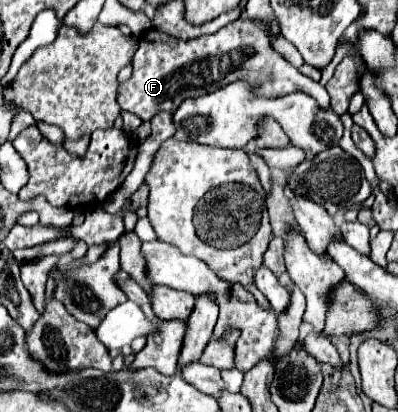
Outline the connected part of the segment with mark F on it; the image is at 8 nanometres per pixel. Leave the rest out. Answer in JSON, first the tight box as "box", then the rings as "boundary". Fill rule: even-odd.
{"box":[116,18,330,122],"boundary":[[[244,18],[228,22],[212,36],[200,36],[194,40],[180,40],[152,28],[142,34],[132,66],[134,72],[130,80],[120,84],[116,100],[122,110],[136,114],[144,122],[152,120],[160,112],[174,112],[186,98],[200,98],[232,84],[234,80],[246,80],[254,84],[256,92],[264,96],[306,92],[314,96],[322,108],[330,108],[326,88],[312,78],[302,76],[270,46],[262,26]],[[188,62],[194,62],[194,68],[190,68]]]}

